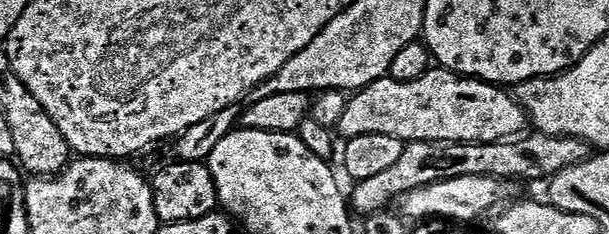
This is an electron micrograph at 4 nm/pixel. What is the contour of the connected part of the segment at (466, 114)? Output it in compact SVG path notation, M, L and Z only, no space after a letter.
M432 67L413 81L399 81L387 76L353 92L338 133L344 139L381 133L394 135L394 139L405 143L461 141L467 145L485 145L519 138L529 125L527 109L507 88L478 81L475 77L461 77L449 69Z

